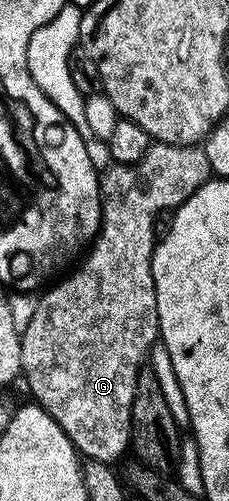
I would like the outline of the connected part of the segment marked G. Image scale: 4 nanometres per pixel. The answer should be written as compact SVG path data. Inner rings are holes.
M153 142L150 143L149 148L143 154L143 158L139 158L137 164L113 164L109 166L106 172L102 171L100 173L99 179L101 181L101 230L92 241L91 247L84 253L84 256L86 256L81 268L75 269L66 280L59 281L54 288L46 287L40 293L35 306L35 318L31 318L27 330L21 333L21 376L23 381L25 380L26 386L29 387L30 394L33 395L30 397L40 408L47 410L47 414L51 414L51 418L55 418L55 422L59 422L63 434L67 434L69 441L73 443L74 448L85 460L116 465L118 463L117 459L124 452L128 453L130 451L133 434L131 402L135 398L135 382L146 363L149 351L153 349L154 344L158 343L161 331L159 318L157 317L157 295L155 294L155 278L153 277L153 249L155 247L153 219L160 212L167 211L166 213L168 213L170 210L180 208L181 203L187 198L191 198L191 194L195 194L195 190L199 190L199 186L203 186L211 179L211 169L204 147L196 144Z

